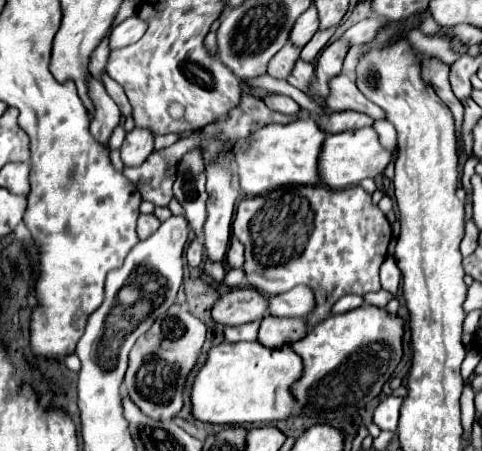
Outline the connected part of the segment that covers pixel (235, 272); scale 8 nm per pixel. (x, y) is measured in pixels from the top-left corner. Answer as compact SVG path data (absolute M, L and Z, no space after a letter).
M229 269L225 275L225 283L229 287L241 287L245 281L245 271L243 269Z

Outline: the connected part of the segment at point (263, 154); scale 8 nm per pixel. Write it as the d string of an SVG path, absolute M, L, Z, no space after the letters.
M297 119L289 125L267 125L255 131L251 139L243 141L237 151L237 175L241 189L250 196L265 195L279 187L291 185L315 185L321 181L317 161L325 133L313 119Z

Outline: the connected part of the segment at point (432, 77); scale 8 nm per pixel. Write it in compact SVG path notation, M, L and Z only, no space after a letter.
M435 57L423 59L423 79L427 83L431 83L431 87L435 87L439 97L451 107L451 111L455 115L455 129L459 133L461 121L463 121L463 105L449 87L449 65L445 65L443 61L439 61Z

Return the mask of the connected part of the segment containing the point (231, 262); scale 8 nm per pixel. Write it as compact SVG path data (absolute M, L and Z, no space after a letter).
M231 239L229 251L227 251L227 265L229 267L243 267L245 263L245 247L237 239Z

